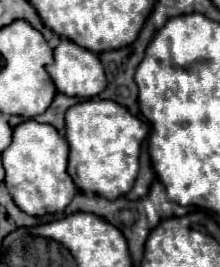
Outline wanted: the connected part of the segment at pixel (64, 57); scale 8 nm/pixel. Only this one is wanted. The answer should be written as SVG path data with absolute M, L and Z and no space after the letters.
M61 39L55 47L55 61L47 65L47 73L57 91L69 97L91 99L107 87L99 57L69 39Z

